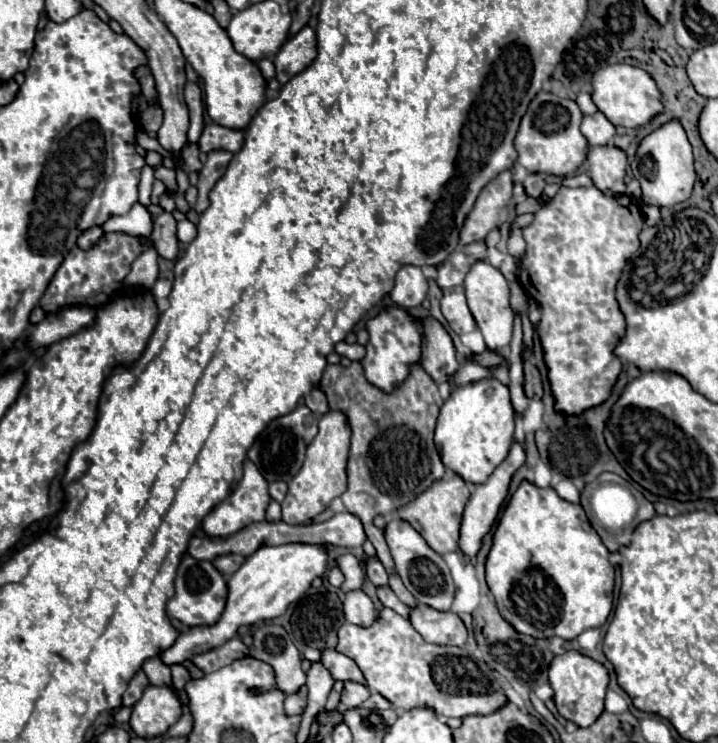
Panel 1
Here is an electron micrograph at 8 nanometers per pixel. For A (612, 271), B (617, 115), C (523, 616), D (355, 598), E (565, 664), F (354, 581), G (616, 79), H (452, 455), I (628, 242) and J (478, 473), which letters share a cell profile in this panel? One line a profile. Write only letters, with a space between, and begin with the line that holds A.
A I
B G
C
D
E
F
H J

